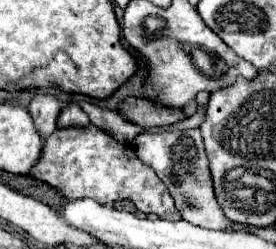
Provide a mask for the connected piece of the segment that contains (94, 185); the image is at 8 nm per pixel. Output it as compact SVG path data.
M86 125L86 127L66 127L56 129L44 143L44 151L30 175L52 187L56 187L68 199L90 197L102 205L114 203L118 199L130 199L138 211L156 213L160 219L180 219L174 199L160 183L152 167L136 157L136 149L130 143L116 141L110 133Z

